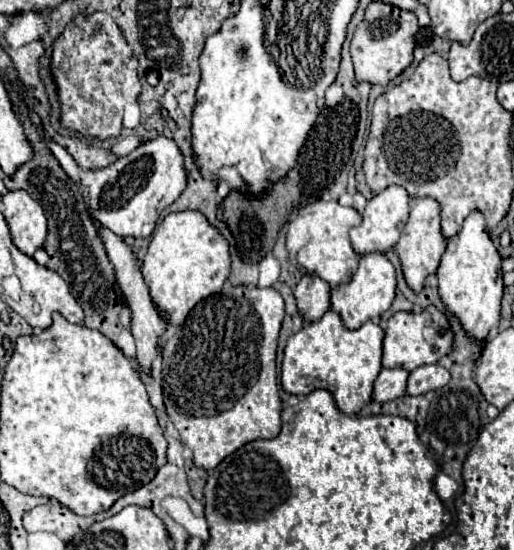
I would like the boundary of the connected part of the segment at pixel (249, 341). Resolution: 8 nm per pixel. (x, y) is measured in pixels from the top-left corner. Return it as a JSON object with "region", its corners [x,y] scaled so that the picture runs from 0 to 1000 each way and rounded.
{"region":[[[453,522],[387,547],[344,605],[317,635],[317,733],[352,791],[352,805],[375,820],[375,842],[411,856],[457,816],[496,798],[527,798],[547,784],[547,725],[535,675],[535,638],[551,587],[551,540],[531,525]]]}

